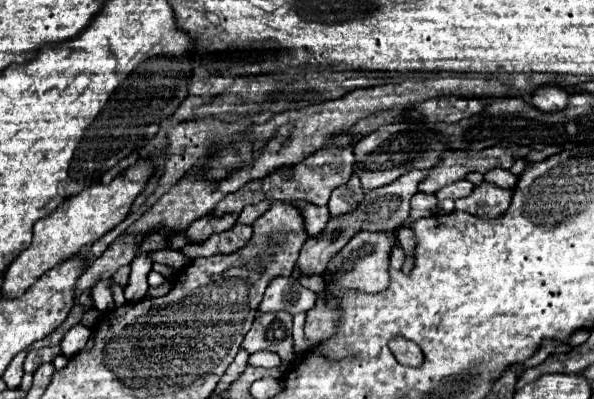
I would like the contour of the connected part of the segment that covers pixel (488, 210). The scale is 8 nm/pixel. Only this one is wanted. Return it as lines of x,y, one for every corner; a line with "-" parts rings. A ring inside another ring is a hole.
483,182
468,197
455,201
455,210
465,211
483,219
492,219
506,212
513,192

